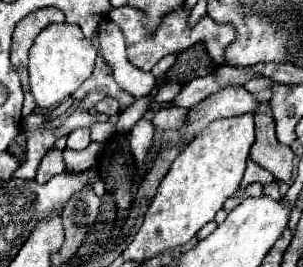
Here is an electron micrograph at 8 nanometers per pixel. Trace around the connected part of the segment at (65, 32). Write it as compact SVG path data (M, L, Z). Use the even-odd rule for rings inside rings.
M56 23L46 27L30 49L30 91L36 103L48 111L68 99L90 75L96 61L96 47L88 41L78 25Z

